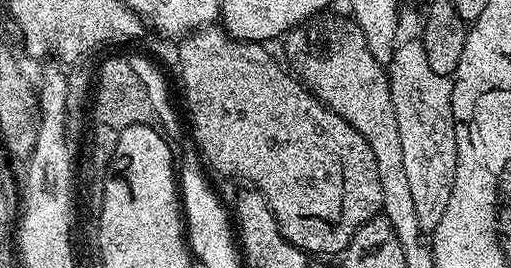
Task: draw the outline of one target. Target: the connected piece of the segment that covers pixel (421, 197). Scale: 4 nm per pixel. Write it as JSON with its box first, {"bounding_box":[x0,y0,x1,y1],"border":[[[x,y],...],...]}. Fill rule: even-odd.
{"bounding_box":[387,39,458,232],"border":[[[405,39],[387,66],[392,103],[402,137],[403,164],[420,228],[432,232],[443,218],[454,186],[458,148],[455,144],[453,88],[449,78],[439,76],[428,63],[424,41]]]}

